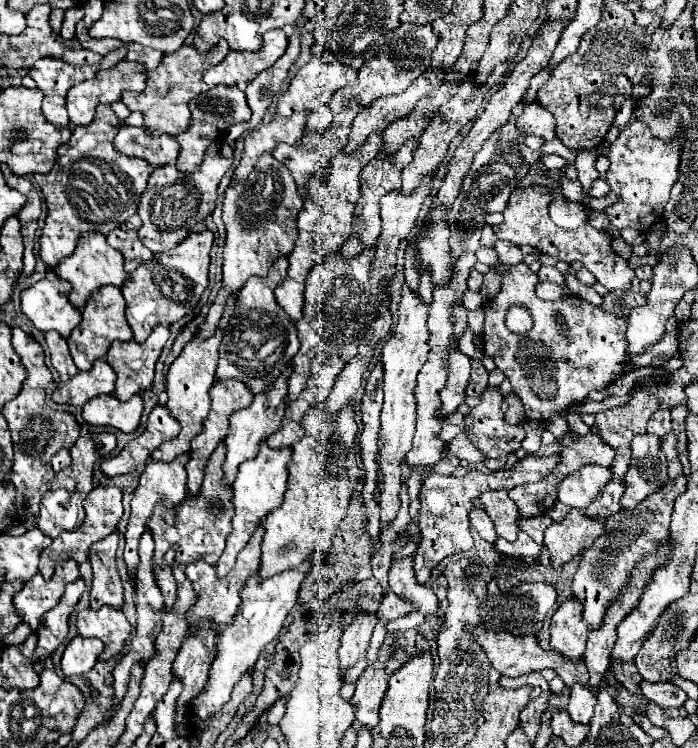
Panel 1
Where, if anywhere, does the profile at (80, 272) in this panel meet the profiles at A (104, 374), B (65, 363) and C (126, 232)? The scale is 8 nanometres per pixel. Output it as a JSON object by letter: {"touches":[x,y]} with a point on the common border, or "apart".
{"A":"apart","B":"apart","C":{"touches":[117,251]}}

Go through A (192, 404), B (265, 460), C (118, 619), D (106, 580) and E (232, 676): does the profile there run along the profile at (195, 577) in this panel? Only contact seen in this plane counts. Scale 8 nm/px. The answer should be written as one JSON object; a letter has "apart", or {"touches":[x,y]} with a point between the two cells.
{"A":"apart","B":{"touches":[237,554]},"C":"apart","D":"apart","E":{"touches":[240,599]}}

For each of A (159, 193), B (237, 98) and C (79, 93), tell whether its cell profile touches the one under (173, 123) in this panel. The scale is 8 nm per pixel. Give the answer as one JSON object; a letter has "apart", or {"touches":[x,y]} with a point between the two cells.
{"A":"apart","B":{"touches":[189,111]},"C":{"touches":[136,92]}}

